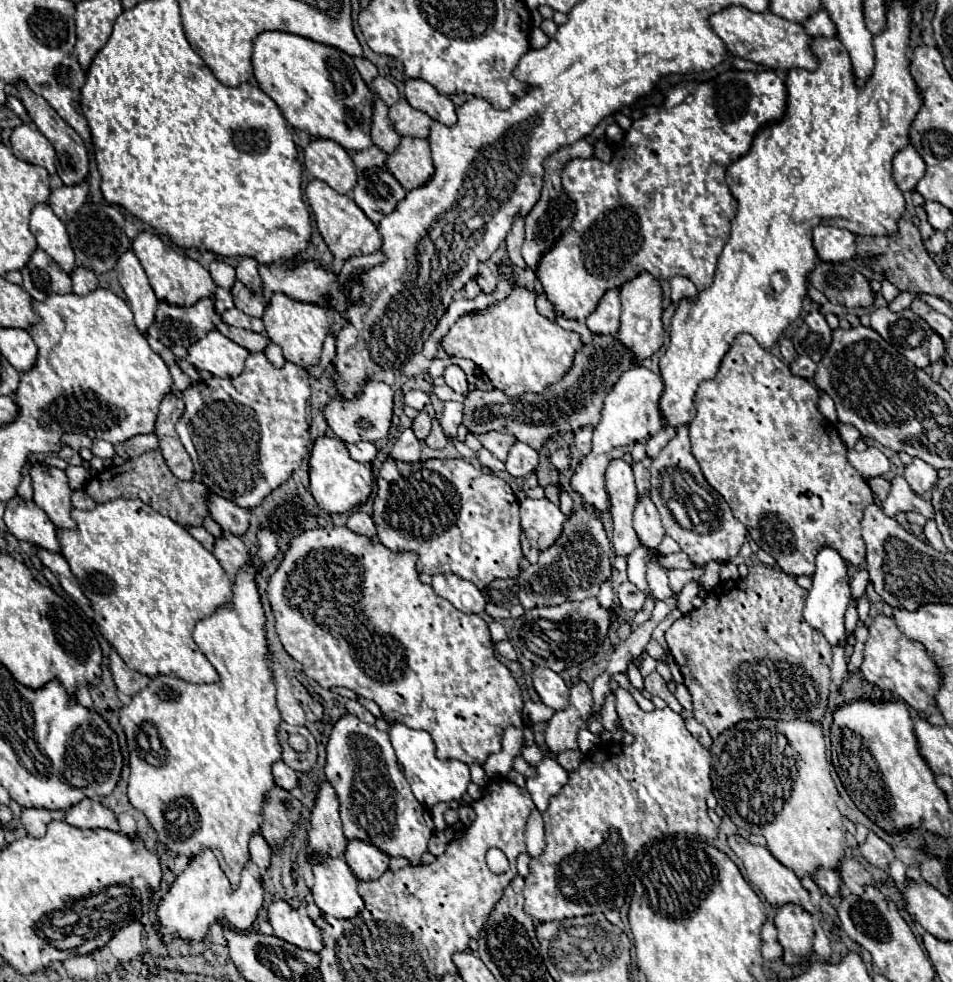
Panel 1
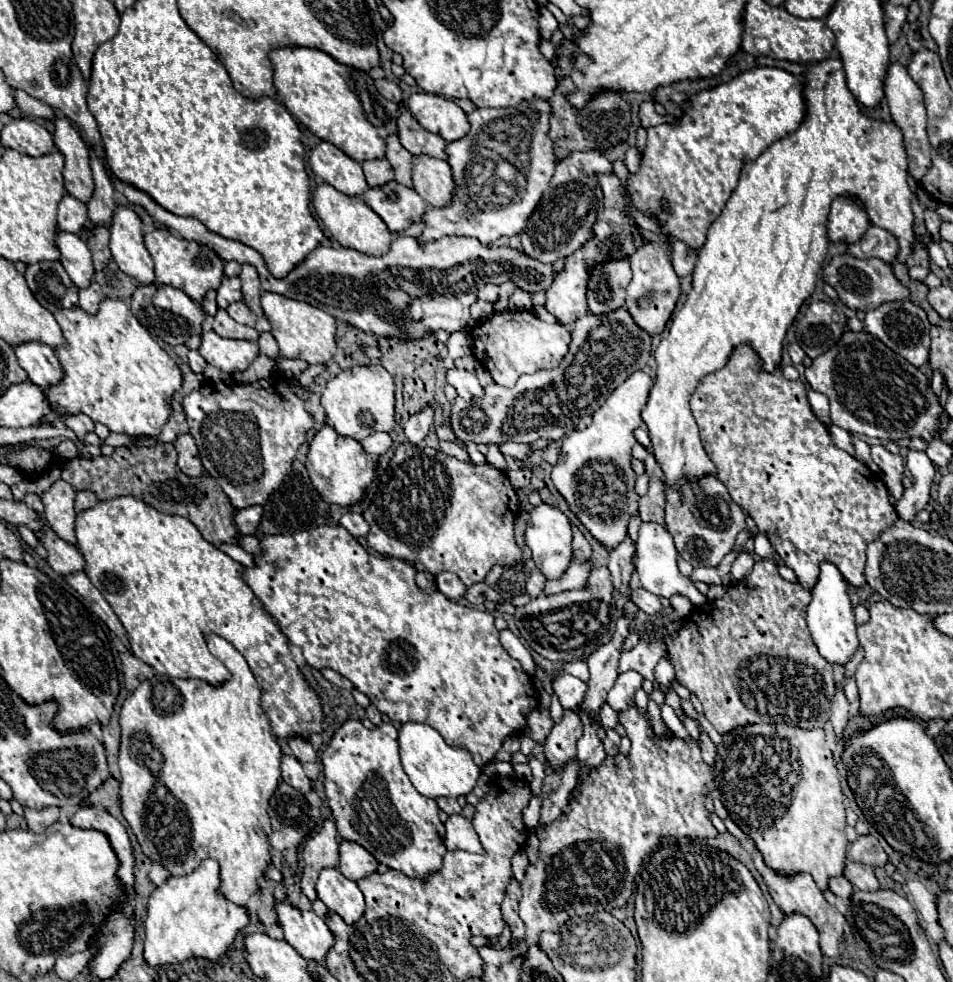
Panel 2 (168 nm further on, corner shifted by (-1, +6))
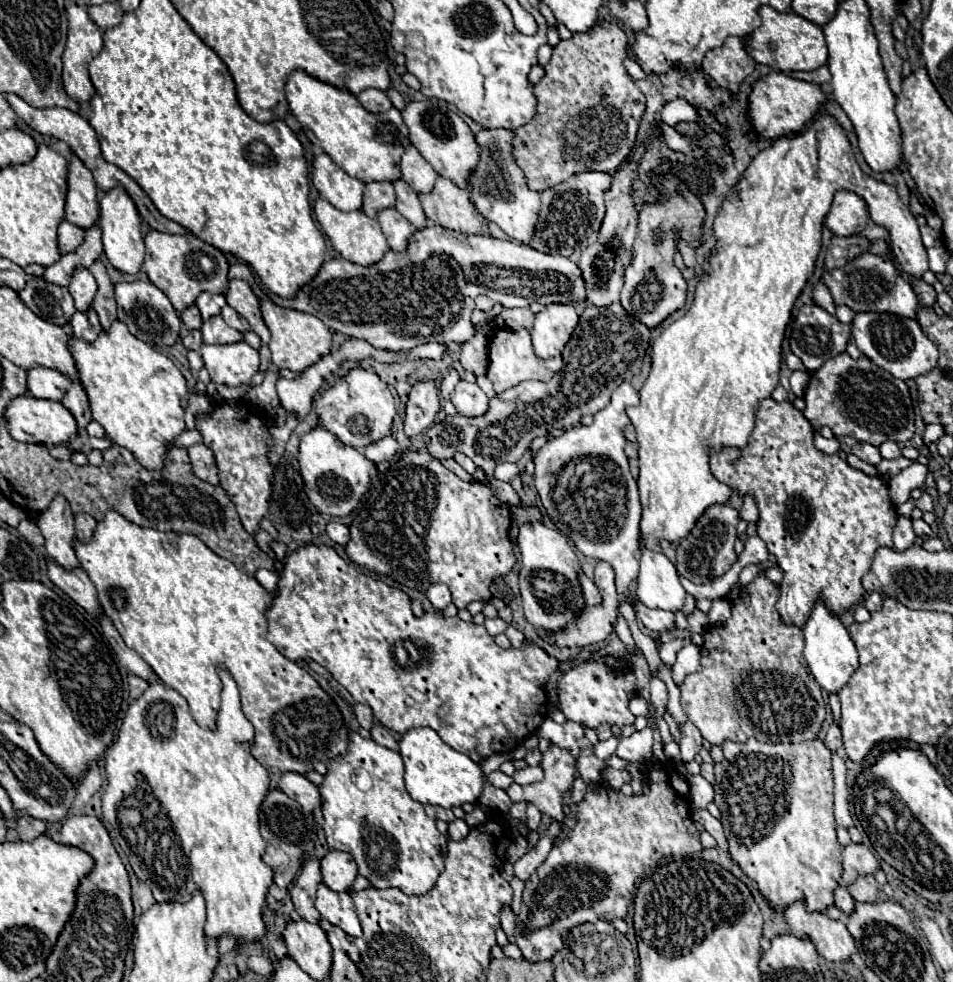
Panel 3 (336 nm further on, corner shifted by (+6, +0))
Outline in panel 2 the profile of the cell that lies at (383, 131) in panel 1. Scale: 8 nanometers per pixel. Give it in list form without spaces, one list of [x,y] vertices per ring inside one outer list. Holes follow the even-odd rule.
[[[396,133],[388,135],[384,139],[384,143],[386,143],[386,159],[390,161],[390,165],[396,173],[396,181],[404,183],[406,187],[412,187],[412,177],[410,177],[410,173],[412,173],[412,163],[410,163],[412,155],[402,147]]]

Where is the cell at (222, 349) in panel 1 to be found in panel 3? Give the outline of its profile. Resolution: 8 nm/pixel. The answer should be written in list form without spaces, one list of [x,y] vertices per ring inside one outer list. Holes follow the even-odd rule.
[[[245,341],[231,345],[201,345],[199,353],[215,383],[229,387],[249,385],[259,371],[259,353]]]

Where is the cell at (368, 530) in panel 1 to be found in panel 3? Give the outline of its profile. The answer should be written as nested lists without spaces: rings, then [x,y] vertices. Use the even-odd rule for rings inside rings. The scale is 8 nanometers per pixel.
[[[337,521],[327,523],[327,535],[331,537],[333,543],[339,543],[339,545],[345,545],[349,541],[349,529]]]

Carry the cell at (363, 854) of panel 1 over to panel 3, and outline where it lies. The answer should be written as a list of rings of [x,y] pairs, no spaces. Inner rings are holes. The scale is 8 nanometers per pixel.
[[[327,851],[327,855],[321,859],[321,875],[323,883],[331,891],[347,891],[357,877],[357,863],[353,857],[349,857],[349,853]]]

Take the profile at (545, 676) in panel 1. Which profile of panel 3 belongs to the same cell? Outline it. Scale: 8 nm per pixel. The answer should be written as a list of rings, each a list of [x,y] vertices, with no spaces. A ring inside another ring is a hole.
[[[587,661],[583,665],[567,671],[559,681],[559,709],[565,713],[569,721],[575,721],[583,727],[597,729],[601,723],[609,723],[611,727],[625,727],[635,723],[635,715],[629,711],[629,701],[633,699],[635,675],[633,671],[617,669],[607,663]]]

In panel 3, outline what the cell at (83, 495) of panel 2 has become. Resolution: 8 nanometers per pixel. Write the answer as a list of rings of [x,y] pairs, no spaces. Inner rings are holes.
[[[79,513],[79,515],[75,517],[75,529],[77,529],[77,537],[79,537],[81,543],[91,541],[95,527],[97,527],[97,521],[95,521],[93,517],[89,517],[89,515],[85,515],[85,513]]]

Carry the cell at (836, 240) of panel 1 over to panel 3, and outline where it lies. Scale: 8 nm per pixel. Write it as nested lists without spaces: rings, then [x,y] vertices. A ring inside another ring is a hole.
[[[837,191],[825,217],[833,235],[859,235],[867,225],[867,203],[853,191]]]

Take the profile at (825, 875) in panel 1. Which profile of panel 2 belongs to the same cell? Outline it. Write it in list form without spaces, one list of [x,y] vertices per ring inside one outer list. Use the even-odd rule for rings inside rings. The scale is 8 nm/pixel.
[[[838,875],[838,877],[832,877],[832,879],[830,879],[828,887],[830,887],[830,891],[832,891],[836,897],[848,899],[848,897],[850,897],[850,887],[852,887],[852,883],[850,883],[844,875]]]

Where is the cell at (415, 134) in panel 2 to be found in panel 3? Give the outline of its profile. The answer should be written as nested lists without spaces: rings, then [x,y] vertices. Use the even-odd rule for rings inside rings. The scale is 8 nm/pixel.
[[[407,147],[401,159],[401,171],[405,183],[415,191],[415,193],[431,193],[437,173],[435,169],[417,153],[417,149]]]

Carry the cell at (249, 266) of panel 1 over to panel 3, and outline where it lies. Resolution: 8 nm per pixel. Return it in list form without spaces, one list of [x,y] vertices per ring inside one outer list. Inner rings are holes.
[[[231,279],[229,281],[229,291],[225,295],[227,303],[239,313],[243,315],[251,329],[259,335],[261,339],[261,349],[259,349],[259,355],[261,355],[261,371],[267,371],[267,365],[271,361],[271,353],[269,353],[269,329],[261,317],[261,311],[259,311],[259,297],[253,293],[253,289],[241,281],[241,279]]]

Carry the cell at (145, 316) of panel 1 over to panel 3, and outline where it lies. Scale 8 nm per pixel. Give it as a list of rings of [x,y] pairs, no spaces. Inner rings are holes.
[[[113,187],[103,193],[101,197],[101,219],[99,219],[101,231],[103,231],[103,245],[105,245],[105,255],[111,261],[111,265],[123,273],[135,275],[145,257],[145,243],[141,235],[141,215],[133,203],[133,199],[127,195],[123,187]]]

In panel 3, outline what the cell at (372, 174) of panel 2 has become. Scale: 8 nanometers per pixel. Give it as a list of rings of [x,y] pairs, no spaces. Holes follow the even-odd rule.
[[[367,183],[363,197],[363,213],[377,219],[379,211],[395,207],[395,189],[391,183]]]

